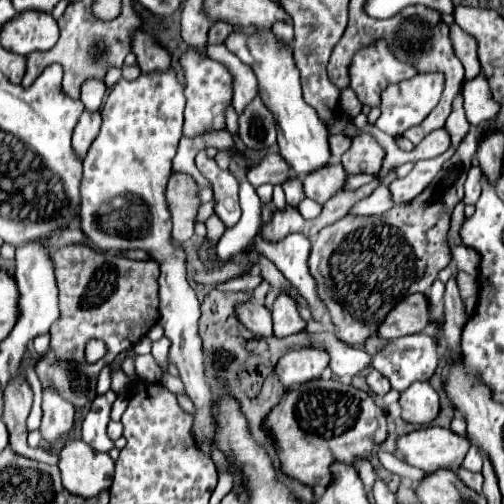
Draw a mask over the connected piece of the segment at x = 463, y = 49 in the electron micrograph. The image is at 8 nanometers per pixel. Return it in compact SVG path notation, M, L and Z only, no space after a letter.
M453 22L451 24L451 44L453 44L455 56L465 66L465 78L473 78L481 70L481 62L477 58L477 40Z

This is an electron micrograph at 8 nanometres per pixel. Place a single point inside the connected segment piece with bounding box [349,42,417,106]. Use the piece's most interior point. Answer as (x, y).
(373, 68)

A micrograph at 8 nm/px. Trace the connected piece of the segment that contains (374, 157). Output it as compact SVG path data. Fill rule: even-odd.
M359 134L353 138L351 148L343 154L341 164L347 174L377 174L383 156L383 148L371 134Z

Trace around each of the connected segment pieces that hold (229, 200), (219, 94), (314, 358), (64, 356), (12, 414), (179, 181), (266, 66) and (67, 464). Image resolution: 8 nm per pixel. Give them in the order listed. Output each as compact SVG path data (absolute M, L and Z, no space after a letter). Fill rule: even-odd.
M199 152L197 158L199 172L211 182L215 192L215 214L225 222L225 226L233 226L241 218L239 206L239 180L231 170L219 170L215 160L207 158L205 152Z
M189 50L181 58L181 66L185 70L185 126L183 132L187 136L199 134L209 128L225 128L225 108L231 102L231 74L225 70L223 64L207 58L199 50Z
M301 348L285 354L279 360L277 376L285 386L297 386L313 378L321 378L329 366L329 354L323 348Z
M65 246L51 254L53 266L55 266L55 278L59 288L59 304L61 304L61 316L51 326L51 348L49 354L43 356L35 372L43 384L43 388L57 390L65 400L69 400L73 406L83 408L93 402L95 398L95 382L101 372L101 368L115 360L117 354L131 350L133 344L137 344L153 324L159 320L159 308L157 308L157 278L159 278L159 264L153 260L135 262L113 254L101 254L97 250L91 250L87 246ZM91 338L99 338L107 344L107 356L101 358L101 362L87 364L85 362L85 344Z
M21 376L19 380L11 382L11 386L5 390L5 412L3 422L9 428L9 446L15 454L23 458L31 458L35 462L45 464L57 464L57 456L49 454L43 448L29 448L27 444L27 416L33 406L33 392L27 384L27 380Z
M173 174L169 178L165 196L171 210L172 238L178 240L192 237L193 220L199 208L199 200L195 196L195 182L191 182L191 176Z
M257 30L253 36L245 36L241 32L231 32L225 40L225 46L241 58L241 62L249 64L259 80L259 94L265 100L265 104L271 108L277 120L277 144L281 156L291 164L295 174L299 178L305 178L305 174L311 174L315 170L321 170L323 166L329 166L331 162L331 148L329 148L329 130L319 120L317 112L303 100L301 96L301 82L299 82L299 70L295 68L291 46L283 46L279 40L275 40L271 30Z
M69 438L59 452L59 470L71 494L93 498L111 486L115 462L109 454L91 450L81 438Z

